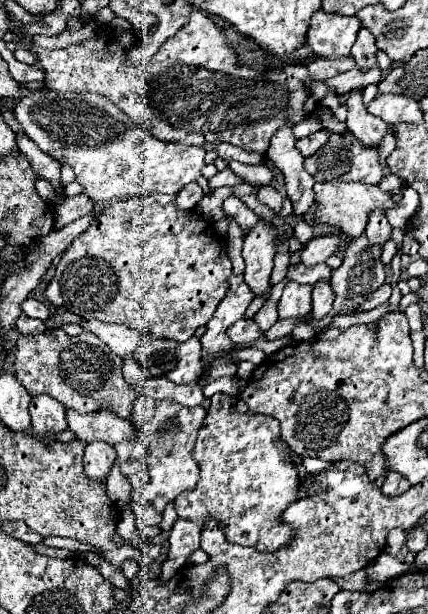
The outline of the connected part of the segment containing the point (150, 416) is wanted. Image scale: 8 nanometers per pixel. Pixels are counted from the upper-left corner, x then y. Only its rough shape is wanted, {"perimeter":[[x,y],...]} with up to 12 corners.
{"perimeter":[[137,396],[147,454],[123,464],[137,504],[163,512],[199,480],[201,406]]}

